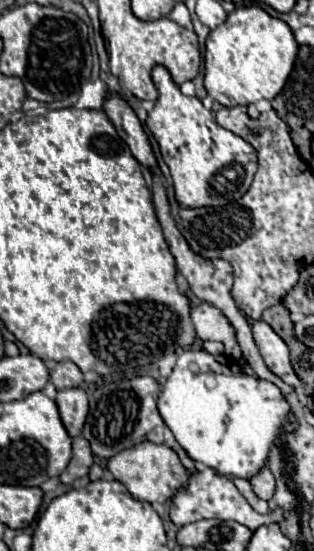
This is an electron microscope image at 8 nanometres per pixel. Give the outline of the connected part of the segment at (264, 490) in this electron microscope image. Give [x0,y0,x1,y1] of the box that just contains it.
[251,468,275,500]

